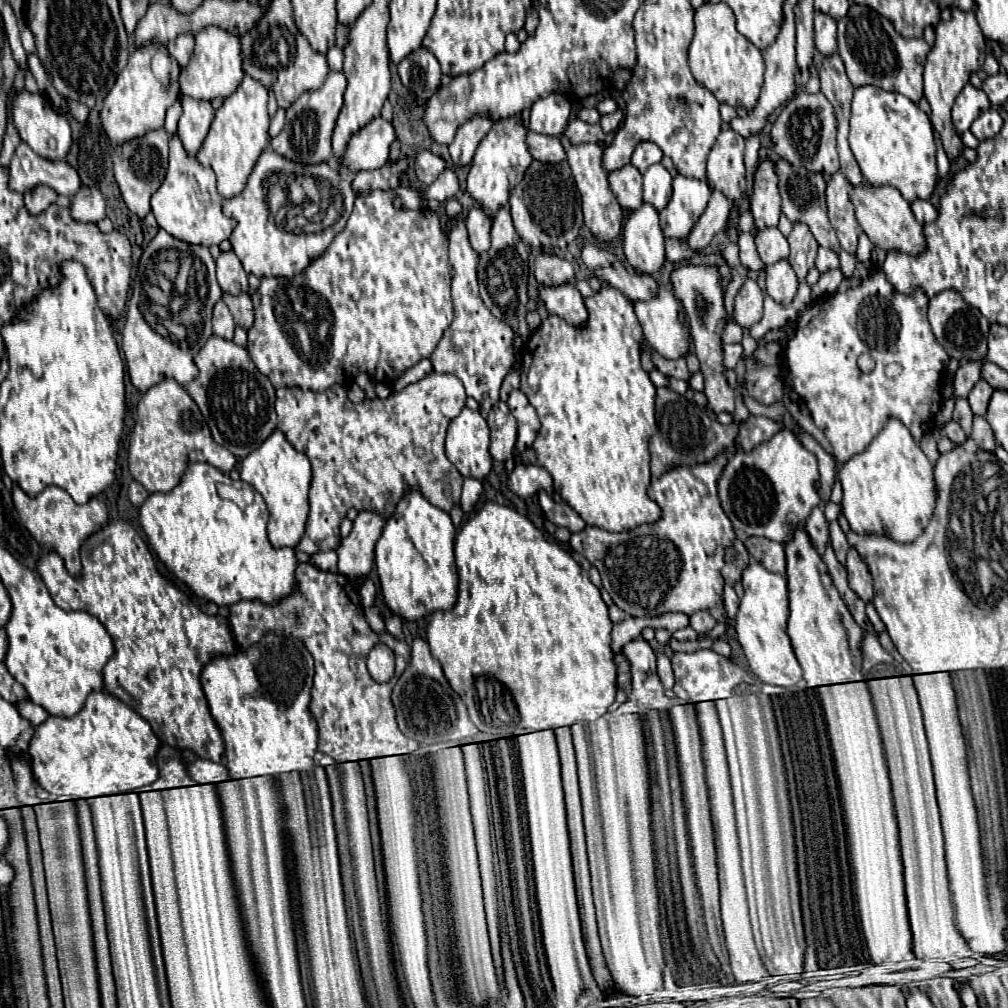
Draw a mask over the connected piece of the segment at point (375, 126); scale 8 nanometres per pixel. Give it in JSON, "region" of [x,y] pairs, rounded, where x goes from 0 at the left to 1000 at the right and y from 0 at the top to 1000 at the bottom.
{"region":[[[370,117],[366,125],[358,127],[346,139],[340,163],[350,171],[380,167],[386,159],[386,149],[392,137],[394,133],[388,121],[380,117]]]}

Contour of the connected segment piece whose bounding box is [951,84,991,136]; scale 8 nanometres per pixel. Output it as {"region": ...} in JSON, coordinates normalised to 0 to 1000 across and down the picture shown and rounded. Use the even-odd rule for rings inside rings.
{"region":[[[959,83],[949,95],[945,109],[943,109],[943,121],[945,121],[945,129],[949,131],[949,135],[953,135],[965,123],[969,113],[973,113],[973,109],[979,109],[981,105],[983,103],[977,97],[977,91]]]}

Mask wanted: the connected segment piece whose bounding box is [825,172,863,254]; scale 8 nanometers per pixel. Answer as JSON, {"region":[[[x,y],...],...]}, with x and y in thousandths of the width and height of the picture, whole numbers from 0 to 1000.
{"region":[[[830,171],[822,177],[820,181],[820,208],[822,208],[822,218],[824,224],[834,224],[836,230],[836,240],[840,240],[842,244],[842,252],[848,252],[850,248],[850,236],[856,230],[850,216],[848,216],[848,208],[846,202],[842,200],[842,181],[840,177]]]}

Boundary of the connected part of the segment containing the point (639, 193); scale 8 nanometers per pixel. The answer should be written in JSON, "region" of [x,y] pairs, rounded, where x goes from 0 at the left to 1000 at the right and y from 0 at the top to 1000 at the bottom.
{"region":[[[630,165],[606,171],[604,185],[620,208],[632,208],[638,202],[638,175]]]}

